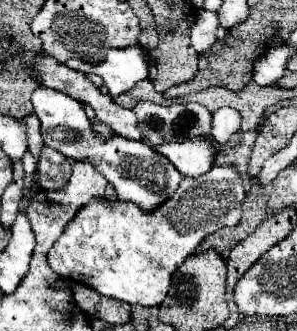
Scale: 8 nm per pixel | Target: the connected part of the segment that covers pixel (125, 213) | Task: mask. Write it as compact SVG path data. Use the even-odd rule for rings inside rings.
M214 166L210 172L198 178L182 178L178 190L152 212L138 210L134 202L126 200L94 198L68 222L62 236L48 252L48 264L56 274L74 282L82 282L98 290L102 296L112 296L144 308L158 308L170 290L170 278L174 270L184 262L184 258L190 256L208 234L240 222L244 194L242 180L234 168Z

